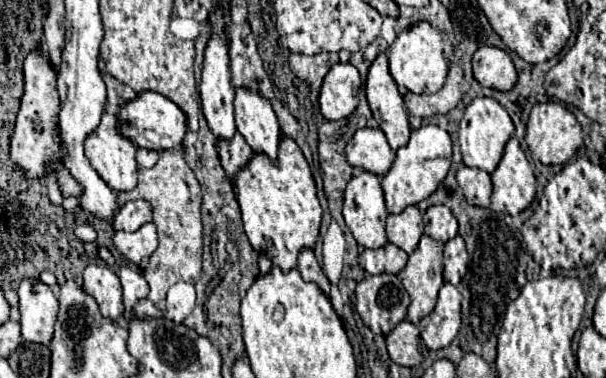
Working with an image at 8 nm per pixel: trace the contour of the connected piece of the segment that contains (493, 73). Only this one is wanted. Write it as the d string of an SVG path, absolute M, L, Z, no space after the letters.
M479 47L473 55L473 75L483 87L511 91L517 81L517 71L511 55L499 47Z

